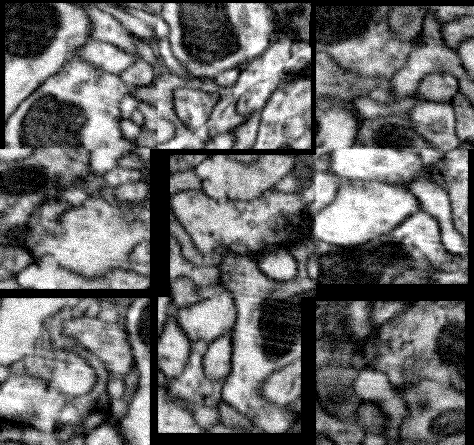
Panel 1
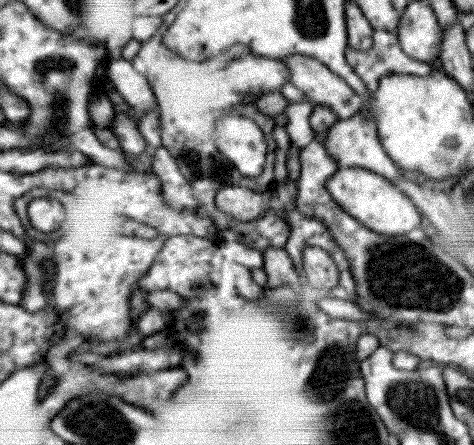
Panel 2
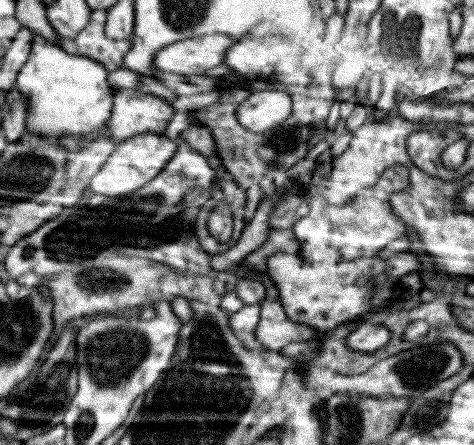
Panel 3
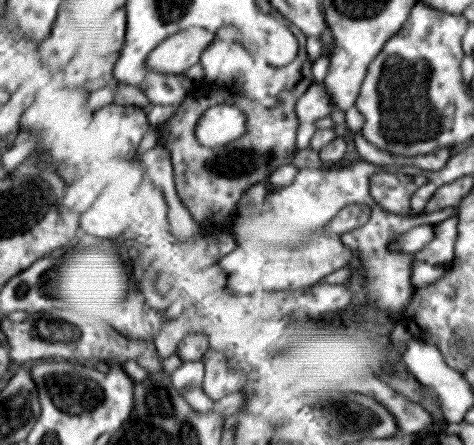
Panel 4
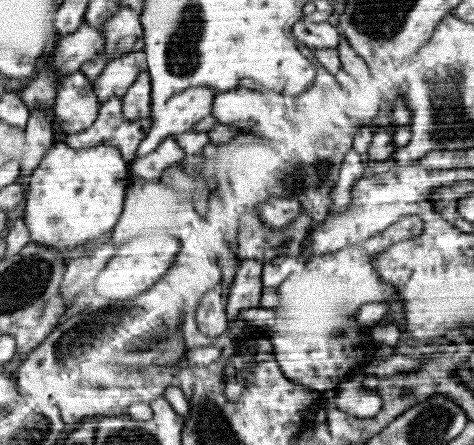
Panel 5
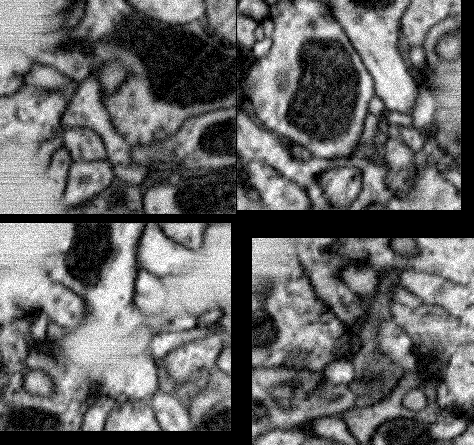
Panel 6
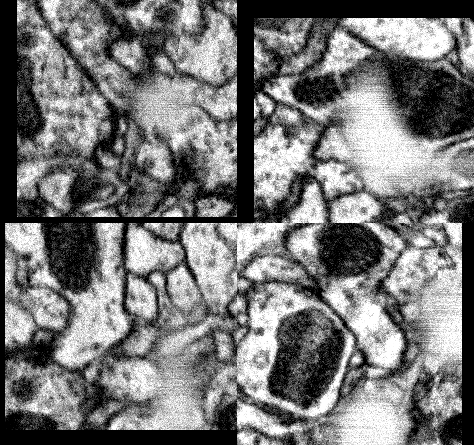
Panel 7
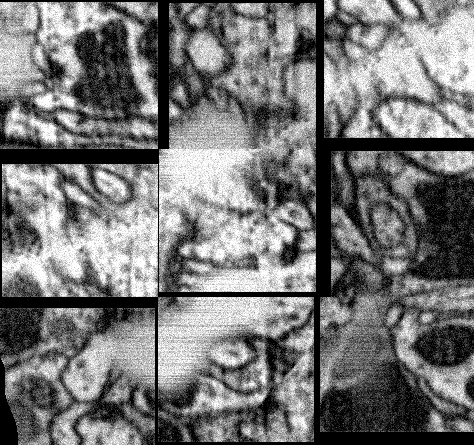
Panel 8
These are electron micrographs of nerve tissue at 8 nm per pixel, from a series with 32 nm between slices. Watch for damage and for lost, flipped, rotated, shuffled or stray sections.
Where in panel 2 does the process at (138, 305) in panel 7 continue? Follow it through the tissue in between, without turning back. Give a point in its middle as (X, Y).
(358, 30)

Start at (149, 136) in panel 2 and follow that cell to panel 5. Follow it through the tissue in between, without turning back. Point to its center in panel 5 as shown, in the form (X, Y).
(362, 141)

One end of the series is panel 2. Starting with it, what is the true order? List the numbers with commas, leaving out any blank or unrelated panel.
2, 5, 8, 3, 4, 1, 6, 7

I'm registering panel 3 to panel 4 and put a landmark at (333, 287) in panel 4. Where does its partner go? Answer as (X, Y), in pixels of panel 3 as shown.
(405, 252)

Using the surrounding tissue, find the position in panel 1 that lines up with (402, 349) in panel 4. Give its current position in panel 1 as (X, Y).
(353, 379)

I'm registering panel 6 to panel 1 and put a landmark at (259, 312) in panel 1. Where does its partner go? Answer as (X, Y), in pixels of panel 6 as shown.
(110, 242)

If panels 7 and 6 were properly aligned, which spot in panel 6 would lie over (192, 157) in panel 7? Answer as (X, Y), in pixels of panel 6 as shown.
(432, 348)

